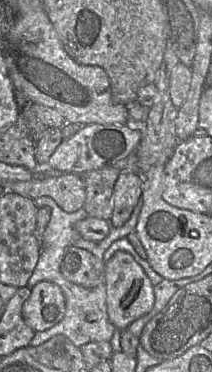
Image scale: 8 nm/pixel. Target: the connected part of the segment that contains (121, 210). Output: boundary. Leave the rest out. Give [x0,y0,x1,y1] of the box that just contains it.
[112,171,143,227]

